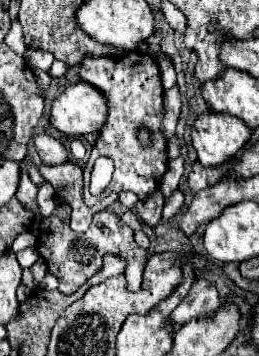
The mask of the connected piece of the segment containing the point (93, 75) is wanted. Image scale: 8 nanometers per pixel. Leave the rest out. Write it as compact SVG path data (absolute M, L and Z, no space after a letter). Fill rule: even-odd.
M129 51L129 53L123 53L121 57L85 57L81 61L79 77L81 77L81 81L97 87L103 93L103 97L107 101L107 109L109 109L107 111L107 121L101 127L99 137L97 137L97 143L93 145L91 155L89 155L89 161L85 165L85 179L89 179L95 159L101 157L101 155L107 155L107 157L113 159L115 171L113 171L113 179L111 179L109 187L105 189L105 195L109 195L111 191L117 191L117 193L119 191L133 191L139 197L147 197L149 193L153 193L153 189L159 189L161 177L167 171L167 141L161 135L163 85L161 85L161 75L159 75L157 61L151 55L141 53L141 51ZM141 127L145 127L149 131L149 139L151 139L151 145L149 147L143 147L139 143L139 139L137 139L137 133L139 133Z

